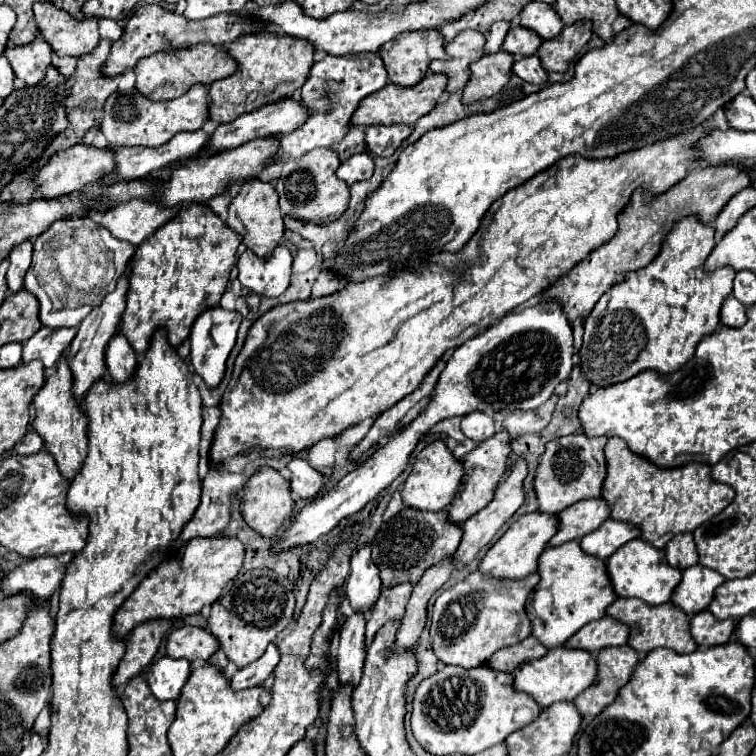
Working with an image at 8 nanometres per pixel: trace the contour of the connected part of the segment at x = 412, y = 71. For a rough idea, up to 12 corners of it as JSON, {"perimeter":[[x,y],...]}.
{"perimeter":[[439,31],[397,35],[379,49],[393,85],[413,87],[445,59]]}

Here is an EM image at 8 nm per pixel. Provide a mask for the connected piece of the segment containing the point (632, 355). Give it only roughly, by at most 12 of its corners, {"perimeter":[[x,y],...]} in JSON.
{"perimeter":[[679,219],[585,319],[579,367],[607,387],[675,373],[747,321],[713,227]]}

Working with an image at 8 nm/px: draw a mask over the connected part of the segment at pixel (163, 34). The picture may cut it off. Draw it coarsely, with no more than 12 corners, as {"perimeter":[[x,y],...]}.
{"perimeter":[[143,5],[101,73],[117,77],[157,51],[227,47],[261,31],[237,15],[205,21]]}

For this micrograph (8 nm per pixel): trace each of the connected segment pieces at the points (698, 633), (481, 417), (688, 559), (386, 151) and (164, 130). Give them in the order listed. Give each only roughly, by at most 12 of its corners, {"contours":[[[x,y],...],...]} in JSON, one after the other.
{"contours":[[[709,609],[691,619],[699,647],[723,645],[735,633],[735,619],[717,619]],[[475,411],[461,431],[475,443],[495,435],[493,417]],[[691,533],[667,543],[667,563],[681,571],[697,563]],[[371,125],[365,129],[367,151],[391,157],[409,137],[405,125]],[[209,87],[173,101],[115,91],[109,145],[161,147],[209,119]]]}

